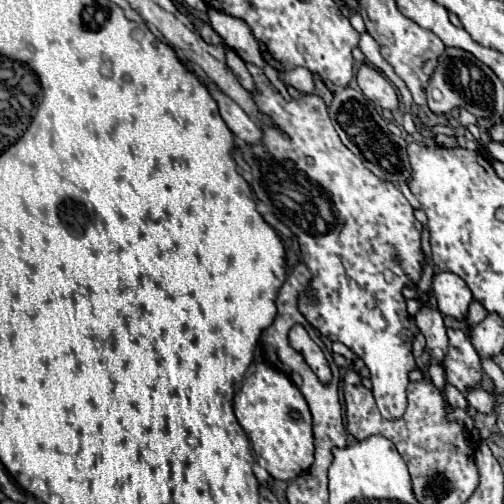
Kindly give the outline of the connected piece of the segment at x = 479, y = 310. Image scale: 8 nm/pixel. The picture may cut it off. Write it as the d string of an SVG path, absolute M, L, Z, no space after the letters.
M474 300L474 302L470 304L470 310L468 310L468 318L466 318L466 322L468 322L468 324L478 324L478 322L482 322L486 316L488 316L488 310L486 310L480 302Z

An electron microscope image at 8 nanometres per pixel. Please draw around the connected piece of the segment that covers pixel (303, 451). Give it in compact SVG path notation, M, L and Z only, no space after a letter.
M258 364L256 372L244 378L242 388L234 396L234 414L238 418L238 424L248 434L256 460L262 468L268 470L268 474L276 480L294 480L298 474L306 472L314 462L314 442L312 442L312 416L308 410L308 404L302 396L302 392L278 370L268 368L266 364Z

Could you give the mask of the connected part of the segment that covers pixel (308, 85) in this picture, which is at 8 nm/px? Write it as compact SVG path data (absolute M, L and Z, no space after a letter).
M294 68L290 72L280 72L280 80L294 86L302 94L312 94L316 88L314 74L308 68Z

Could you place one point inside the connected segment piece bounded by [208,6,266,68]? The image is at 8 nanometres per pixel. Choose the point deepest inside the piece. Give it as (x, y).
(235, 34)

